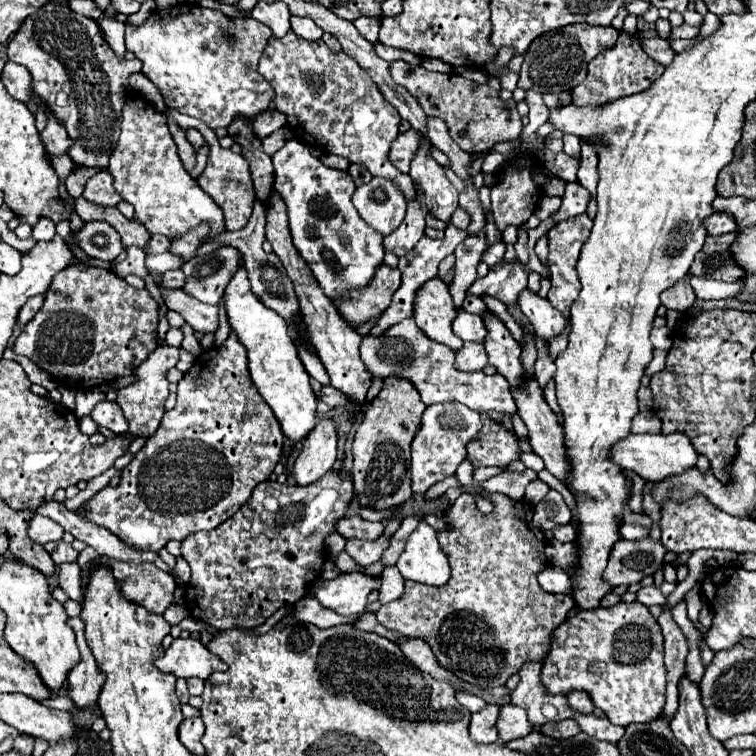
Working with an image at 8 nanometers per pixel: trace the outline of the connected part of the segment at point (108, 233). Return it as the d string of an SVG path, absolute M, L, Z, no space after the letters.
M85 222L77 236L77 246L91 258L113 260L121 254L123 242L119 232L107 222Z

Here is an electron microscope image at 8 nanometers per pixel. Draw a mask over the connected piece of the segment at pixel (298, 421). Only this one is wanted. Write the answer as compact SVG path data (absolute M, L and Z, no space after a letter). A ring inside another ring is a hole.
M241 264L237 274L231 278L225 290L225 308L231 328L237 332L239 340L245 344L249 354L249 372L255 388L263 400L271 406L275 418L281 424L283 434L291 442L303 440L317 424L317 398L309 384L309 374L305 372L297 348L289 336L287 322L277 316L277 312L263 306L263 302L253 296L247 270Z

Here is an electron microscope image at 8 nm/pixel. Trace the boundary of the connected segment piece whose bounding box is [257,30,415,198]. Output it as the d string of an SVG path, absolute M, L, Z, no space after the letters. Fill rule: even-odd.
M289 30L283 38L273 38L273 36L269 38L269 42L261 54L257 70L259 70L259 74L263 74L263 78L275 90L273 104L279 112L283 112L287 116L287 122L289 122L293 134L297 136L297 140L303 140L303 144L309 144L311 148L319 148L327 154L343 156L349 162L365 164L373 176L391 176L391 180L395 180L399 184L399 188L403 188L403 194L407 198L413 196L415 190L413 190L411 176L401 174L387 160L391 142L399 134L397 128L399 128L401 116L383 98L377 84L371 80L369 72L363 70L353 58L349 58L345 52L331 52L327 48L327 44L323 44L323 40L309 42Z

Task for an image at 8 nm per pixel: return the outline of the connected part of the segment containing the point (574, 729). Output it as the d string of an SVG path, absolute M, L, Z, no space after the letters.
M567 718L567 720L557 720L557 722L543 724L541 732L547 734L547 736L551 736L551 738L561 740L561 738L573 738L575 734L581 732L581 728L579 728L579 724L575 720Z

